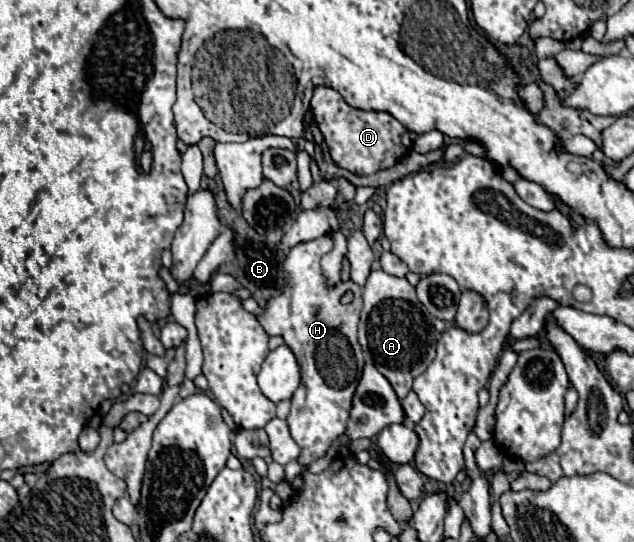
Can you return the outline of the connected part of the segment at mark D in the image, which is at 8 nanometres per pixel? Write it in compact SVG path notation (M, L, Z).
M316 88L310 102L310 110L314 114L316 126L324 136L332 160L340 168L346 168L356 176L368 176L378 170L390 168L412 148L410 132L394 116L390 116L388 112L364 112L352 108L332 88Z

